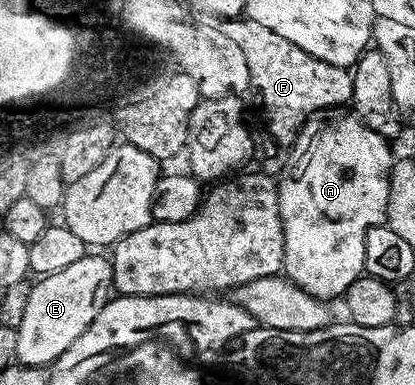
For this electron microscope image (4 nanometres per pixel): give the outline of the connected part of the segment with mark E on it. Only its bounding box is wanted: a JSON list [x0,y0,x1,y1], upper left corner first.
[17,256,113,367]

